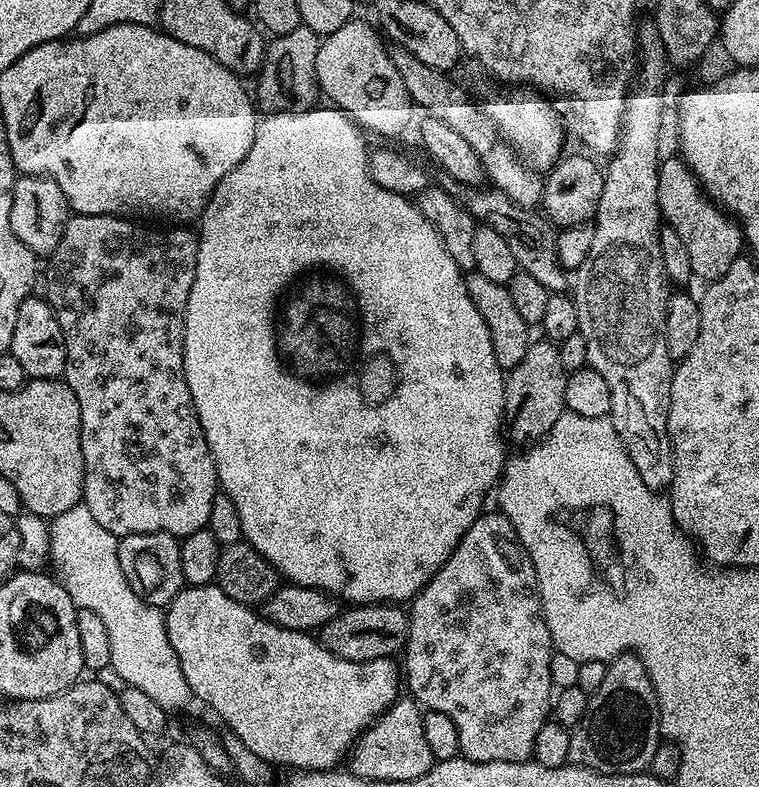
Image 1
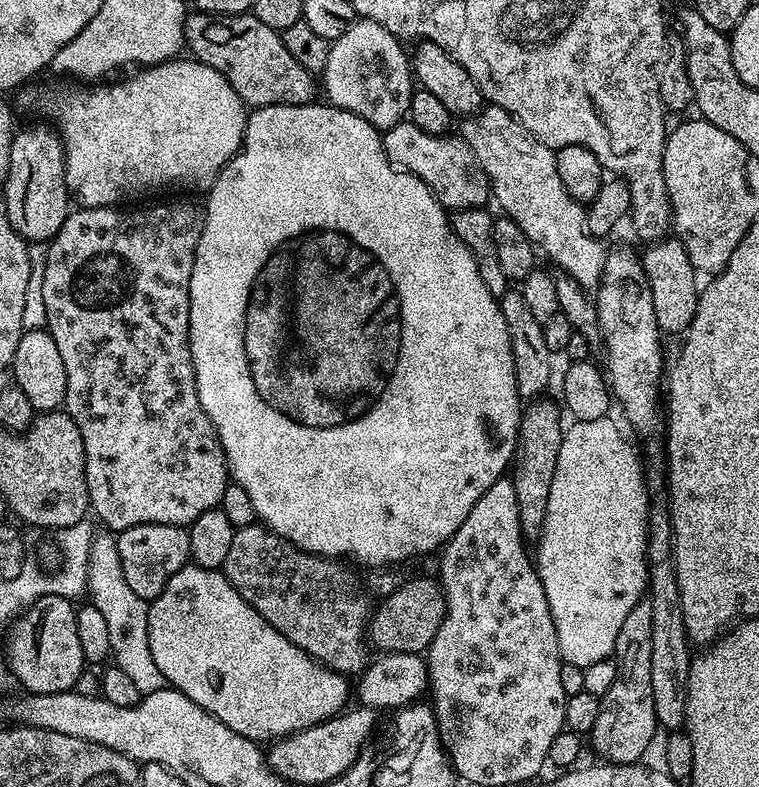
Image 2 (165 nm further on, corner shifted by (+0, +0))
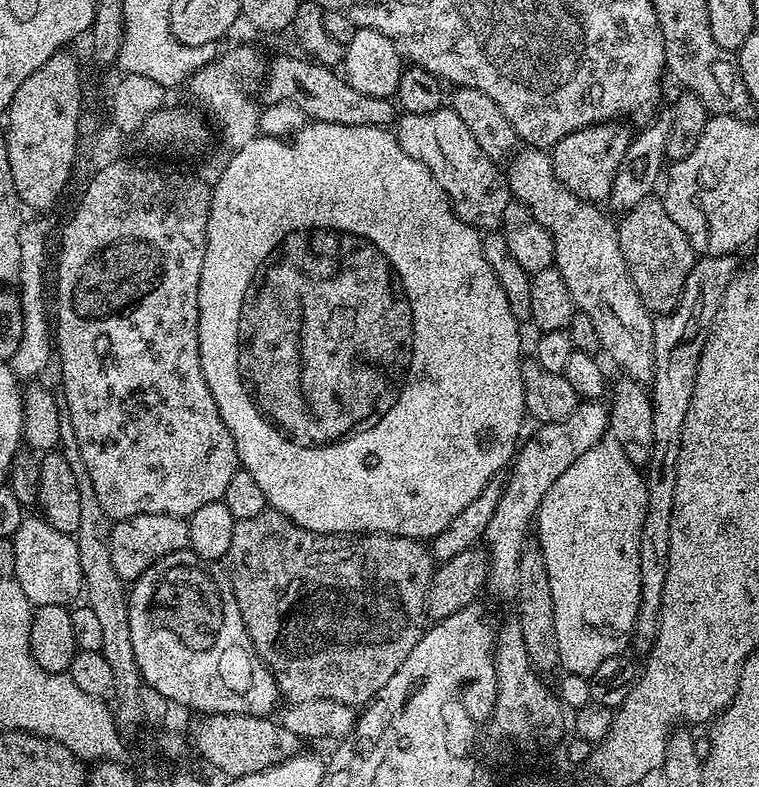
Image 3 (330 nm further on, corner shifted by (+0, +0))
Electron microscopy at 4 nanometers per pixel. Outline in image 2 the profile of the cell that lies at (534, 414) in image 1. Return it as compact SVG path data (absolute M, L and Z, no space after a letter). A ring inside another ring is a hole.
M537 398L523 409L520 435L510 465L514 498L518 502L520 532L528 542L535 542L540 538L542 522L546 520L546 502L550 502L550 486L554 482L554 466L558 466L558 450L565 434L565 429L560 428L561 405L548 399Z

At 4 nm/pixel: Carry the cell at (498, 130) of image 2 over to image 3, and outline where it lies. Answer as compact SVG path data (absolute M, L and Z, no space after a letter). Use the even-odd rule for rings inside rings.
M531 146L521 149L512 159L511 166L506 170L508 186L513 197L527 206L530 214L546 226L554 242L554 267L566 278L566 286L570 286L570 294L574 298L577 309L584 312L590 322L594 322L594 330L598 333L598 342L603 355L608 355L618 367L624 371L623 375L638 384L651 385L654 374L654 330L652 329L653 313L648 311L638 290L634 290L632 280L626 270L626 262L622 258L620 249L620 233L615 223L608 221L607 211L601 209L588 200L578 198L554 174L552 157L547 151Z

